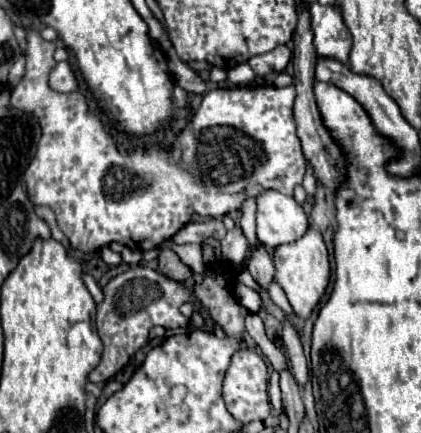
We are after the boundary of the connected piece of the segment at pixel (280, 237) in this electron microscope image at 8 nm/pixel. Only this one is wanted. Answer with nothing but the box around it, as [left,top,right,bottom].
[257,190,309,248]

